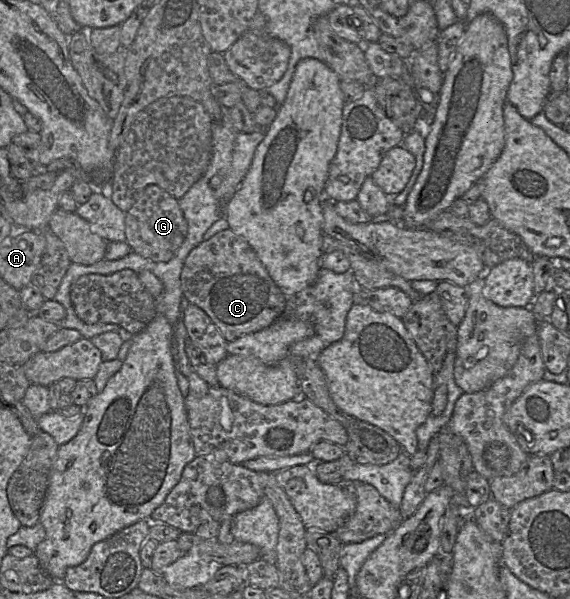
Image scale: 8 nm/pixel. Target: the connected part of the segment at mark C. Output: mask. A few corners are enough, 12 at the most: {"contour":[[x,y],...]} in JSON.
{"contour":[[230,228],[187,256],[183,296],[226,342],[286,298]]}

